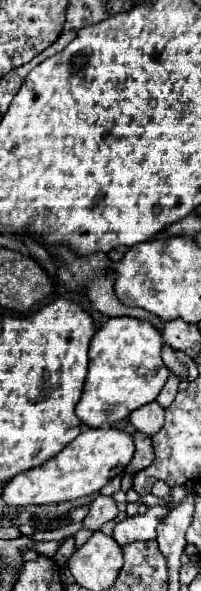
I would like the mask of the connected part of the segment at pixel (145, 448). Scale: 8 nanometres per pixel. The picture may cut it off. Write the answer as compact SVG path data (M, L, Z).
M133 433L133 439L135 439L135 455L131 459L131 463L127 465L125 473L131 473L135 475L137 471L143 471L151 465L151 461L155 459L155 453L153 453L153 447L151 447L151 439L141 435L141 433Z

